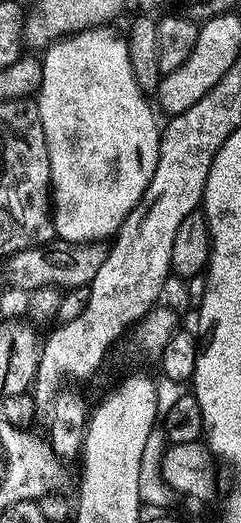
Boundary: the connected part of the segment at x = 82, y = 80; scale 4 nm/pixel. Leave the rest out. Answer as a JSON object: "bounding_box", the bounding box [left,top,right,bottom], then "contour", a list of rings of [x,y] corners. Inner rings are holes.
{"bounding_box":[38,25,161,243],"contour":[[[105,25],[79,31],[52,44],[42,55],[44,72],[38,110],[52,170],[50,210],[55,234],[66,243],[111,240],[146,193],[158,165],[161,128],[158,123],[156,127],[157,112],[151,102],[144,100],[147,98],[134,81],[125,36],[115,35],[112,29]]]}

